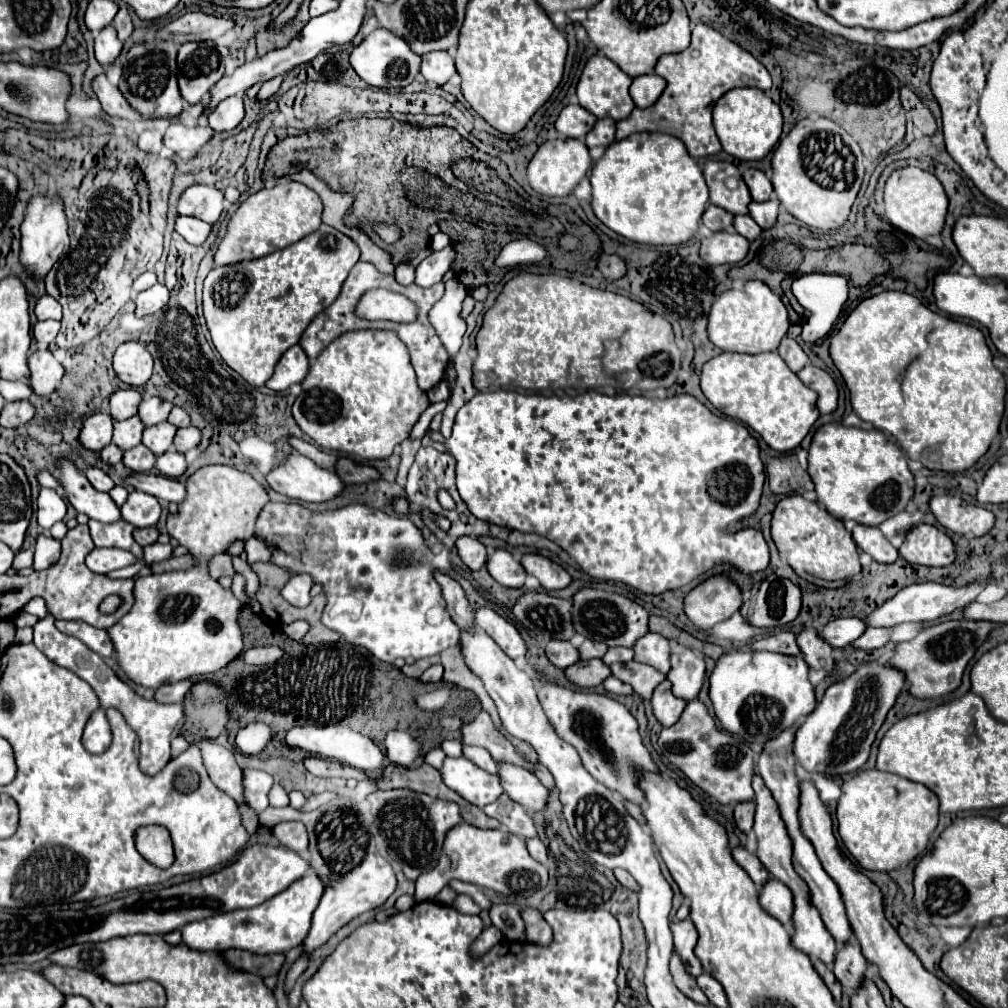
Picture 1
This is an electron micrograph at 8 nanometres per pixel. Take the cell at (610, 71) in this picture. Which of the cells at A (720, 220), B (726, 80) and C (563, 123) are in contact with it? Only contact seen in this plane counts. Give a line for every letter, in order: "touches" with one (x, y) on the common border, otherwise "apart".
A: apart
B: touches (627, 117)
C: touches (588, 110)

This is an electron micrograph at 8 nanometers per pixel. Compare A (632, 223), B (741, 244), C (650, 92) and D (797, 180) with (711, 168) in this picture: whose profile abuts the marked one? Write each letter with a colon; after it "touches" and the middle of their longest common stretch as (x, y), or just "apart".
A: touches (705, 182)
B: apart
C: apart
D: apart

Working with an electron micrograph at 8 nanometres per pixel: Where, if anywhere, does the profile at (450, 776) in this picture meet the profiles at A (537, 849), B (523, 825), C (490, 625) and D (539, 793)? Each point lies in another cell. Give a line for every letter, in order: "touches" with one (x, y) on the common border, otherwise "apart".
A: apart
B: touches (494, 800)
C: apart
D: touches (499, 782)

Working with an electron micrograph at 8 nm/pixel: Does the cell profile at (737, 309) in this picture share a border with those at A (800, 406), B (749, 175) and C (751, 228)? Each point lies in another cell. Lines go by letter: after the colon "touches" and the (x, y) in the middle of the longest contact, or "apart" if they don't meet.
A: touches (749, 353)
B: apart
C: apart

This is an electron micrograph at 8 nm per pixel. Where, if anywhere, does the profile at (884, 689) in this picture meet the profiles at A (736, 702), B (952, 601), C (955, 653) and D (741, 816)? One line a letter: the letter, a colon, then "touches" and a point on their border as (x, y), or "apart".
A: touches (808, 714)
B: apart
C: touches (898, 670)
D: apart

